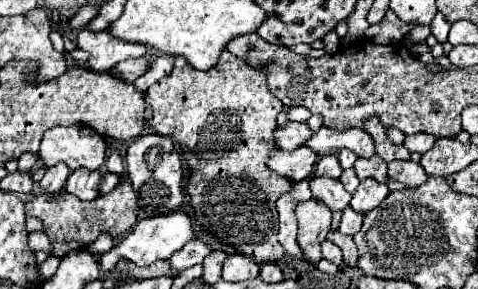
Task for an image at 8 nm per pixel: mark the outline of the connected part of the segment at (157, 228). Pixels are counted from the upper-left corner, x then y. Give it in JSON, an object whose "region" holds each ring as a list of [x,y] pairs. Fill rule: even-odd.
{"region":[[[172,212],[166,216],[152,216],[152,218],[144,218],[140,220],[134,230],[120,240],[120,244],[116,244],[112,250],[100,254],[98,262],[104,270],[112,270],[116,266],[118,260],[128,258],[138,266],[150,266],[156,260],[168,260],[172,258],[178,250],[182,250],[184,244],[188,244],[194,238],[194,226],[192,226],[192,218],[184,212]]]}

